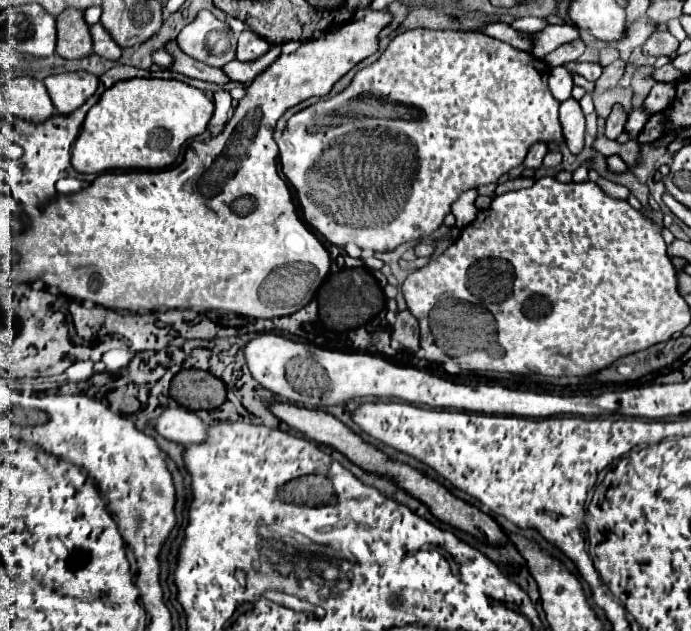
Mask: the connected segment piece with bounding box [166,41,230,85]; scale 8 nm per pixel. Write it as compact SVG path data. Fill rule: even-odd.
M172 41L168 43L166 51L174 57L174 63L172 63L172 71L176 73L182 73L186 77L192 77L192 79L200 79L200 81L208 81L208 83L218 83L218 85L224 85L228 83L230 79L224 75L222 69L216 69L216 67L210 67L206 63L200 63L196 59L190 59L188 55L184 55L184 51L178 49L178 43Z

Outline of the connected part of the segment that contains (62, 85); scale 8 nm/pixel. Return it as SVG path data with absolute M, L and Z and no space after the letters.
M88 71L56 73L44 79L48 95L60 115L70 115L78 109L98 87L98 77Z

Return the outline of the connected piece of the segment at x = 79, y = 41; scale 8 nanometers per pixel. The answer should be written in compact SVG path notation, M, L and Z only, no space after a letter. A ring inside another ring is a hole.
M76 9L62 11L56 17L56 25L58 25L56 53L60 57L82 59L92 53L92 37L82 11L76 11Z

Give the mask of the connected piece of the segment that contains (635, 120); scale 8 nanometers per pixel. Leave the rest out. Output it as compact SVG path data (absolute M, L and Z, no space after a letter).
M646 107L634 109L634 111L630 113L630 119L628 119L628 123L626 123L626 131L628 131L632 137L636 137L636 135L640 133L640 129L646 125L648 117L650 117L650 115L648 115Z

